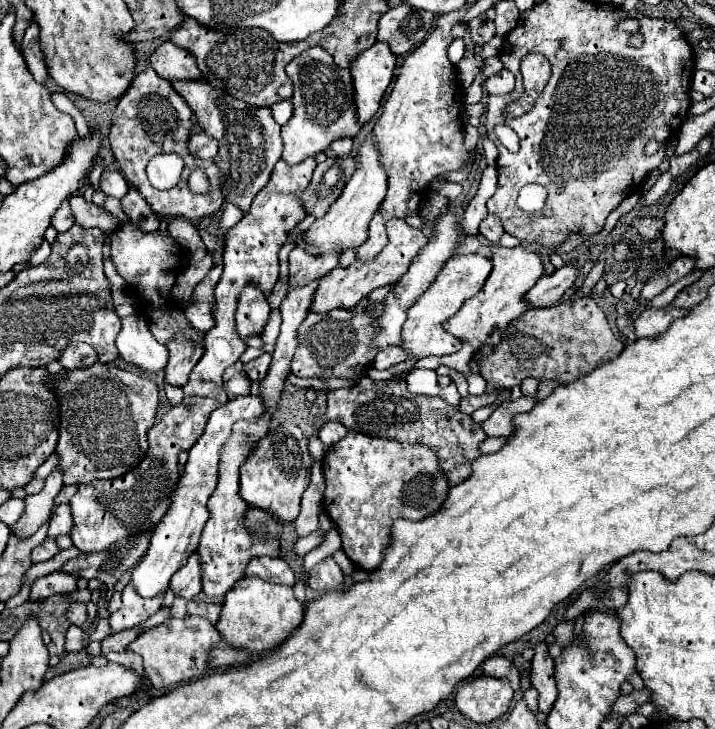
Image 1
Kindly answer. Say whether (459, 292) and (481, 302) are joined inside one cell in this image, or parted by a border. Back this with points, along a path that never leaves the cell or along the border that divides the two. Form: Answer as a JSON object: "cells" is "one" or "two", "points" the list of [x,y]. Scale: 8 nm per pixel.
{"cells":"two","points":[[444,329],[443,324],[451,316],[454,316],[467,300],[470,300],[483,288],[491,273],[492,264]]}

